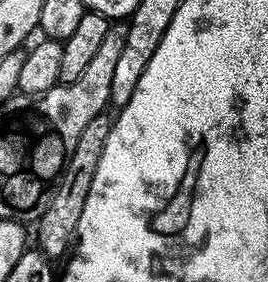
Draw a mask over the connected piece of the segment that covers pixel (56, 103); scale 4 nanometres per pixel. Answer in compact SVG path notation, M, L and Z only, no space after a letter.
M116 20L109 27L99 50L94 53L93 60L85 66L85 71L81 71L81 75L77 75L77 79L52 85L43 92L43 109L45 113L49 113L49 123L45 129L45 155L35 163L25 163L30 173L29 189L45 191L48 188L52 178L63 172L64 163L69 159L73 147L77 147L77 139L81 139L81 131L85 131L85 123L89 123L93 115L104 112L111 105L113 74L121 50L125 48L126 34L127 21Z

